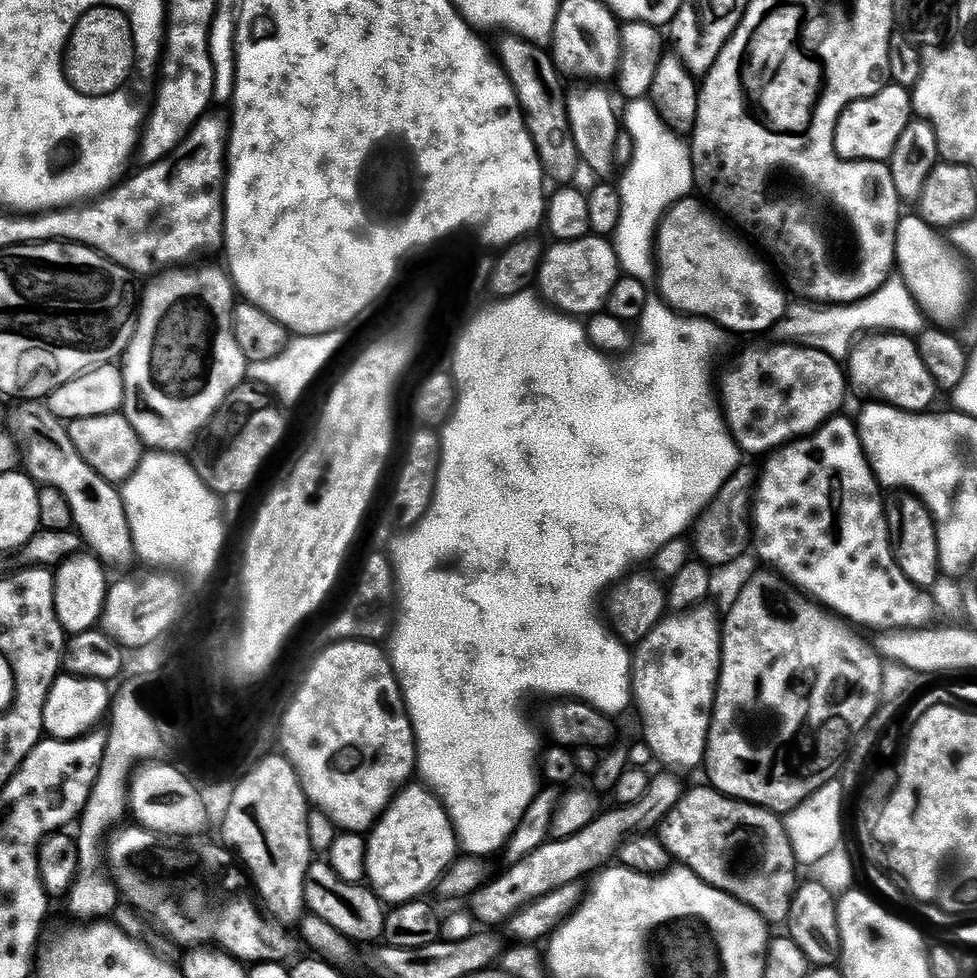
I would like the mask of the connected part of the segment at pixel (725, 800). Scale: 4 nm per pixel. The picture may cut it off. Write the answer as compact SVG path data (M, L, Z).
M711 786L692 788L682 796L667 809L658 829L673 861L750 906L769 925L787 925L792 895L798 887L798 865L783 819L756 804L723 796Z

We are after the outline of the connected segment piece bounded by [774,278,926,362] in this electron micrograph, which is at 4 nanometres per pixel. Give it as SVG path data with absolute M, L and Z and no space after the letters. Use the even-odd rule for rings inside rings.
M889 278L876 292L854 304L821 306L815 302L789 303L784 319L774 329L774 336L777 341L803 344L806 348L844 362L858 338L865 334L916 334L925 327L924 320L925 313L903 280Z

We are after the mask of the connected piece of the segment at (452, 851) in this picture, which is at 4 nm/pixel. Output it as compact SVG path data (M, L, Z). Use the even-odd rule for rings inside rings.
M412 782L396 793L384 815L376 821L367 833L368 853L366 854L366 880L373 892L385 905L409 904L411 900L421 899L425 894L437 887L444 873L458 859L458 841L456 831L452 828L452 820L448 811L440 803L436 793L420 782Z

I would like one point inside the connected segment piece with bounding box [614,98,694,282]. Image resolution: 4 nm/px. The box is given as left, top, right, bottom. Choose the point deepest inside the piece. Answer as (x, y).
(660, 175)

